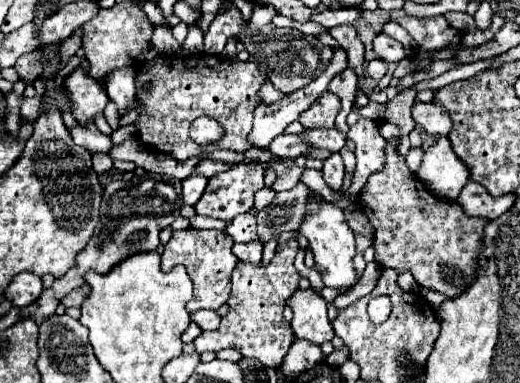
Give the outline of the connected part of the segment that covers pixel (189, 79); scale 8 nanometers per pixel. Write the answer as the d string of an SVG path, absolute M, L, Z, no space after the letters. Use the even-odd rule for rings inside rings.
M208 53L190 55L160 55L148 71L140 73L136 79L136 101L134 107L144 107L134 121L138 129L138 139L152 151L168 153L176 161L186 161L200 153L212 153L216 149L232 149L244 153L252 147L248 133L252 127L254 109L260 105L260 87L266 77L252 61L232 61L226 57L216 57ZM150 83L150 89L146 85ZM206 115L216 119L226 135L222 141L200 147L188 137L188 129L194 119Z

